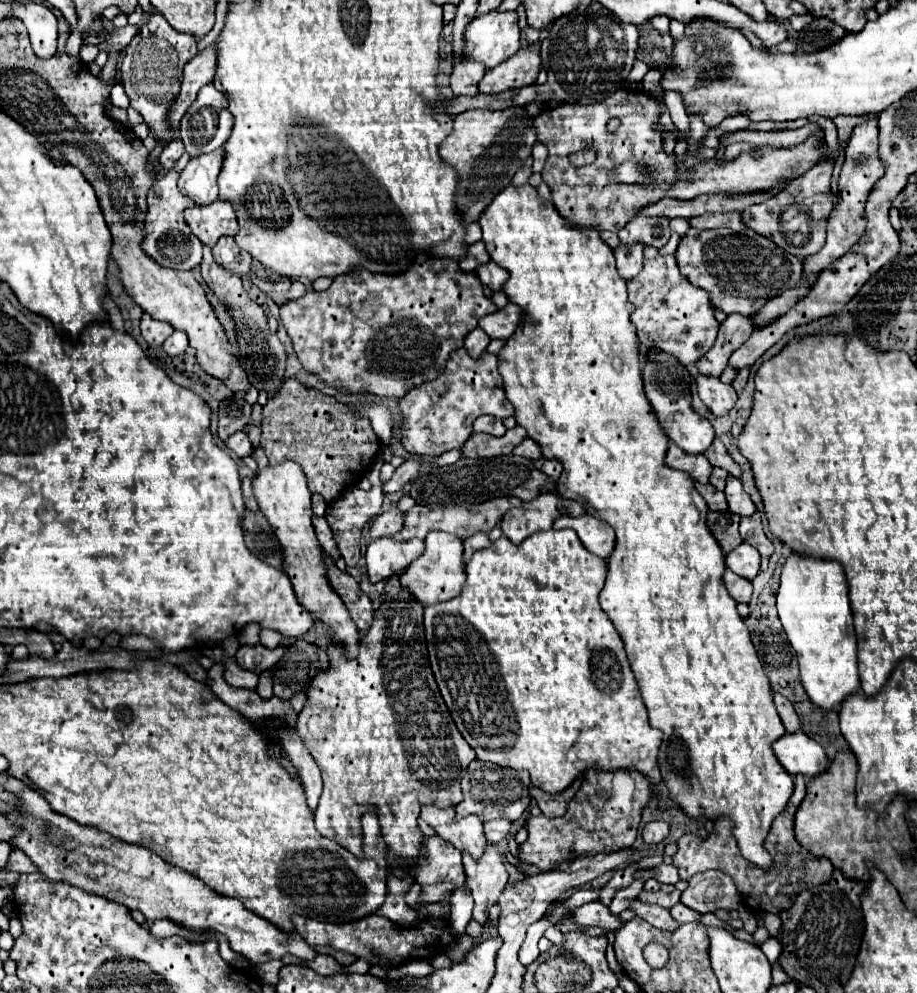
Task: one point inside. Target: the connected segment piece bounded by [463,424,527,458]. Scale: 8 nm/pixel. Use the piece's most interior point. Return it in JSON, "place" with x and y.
{"place":[479,445]}

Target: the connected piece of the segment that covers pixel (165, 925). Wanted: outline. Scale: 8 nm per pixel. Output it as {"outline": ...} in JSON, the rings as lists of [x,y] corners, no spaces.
{"outline":[[[159,920],[159,922],[153,922],[151,928],[149,928],[151,936],[157,938],[157,940],[163,940],[163,938],[171,938],[171,936],[177,936],[181,934],[183,938],[191,940],[195,938],[195,934],[191,930],[183,930],[181,926],[175,926],[175,922],[167,922],[167,920]]]}

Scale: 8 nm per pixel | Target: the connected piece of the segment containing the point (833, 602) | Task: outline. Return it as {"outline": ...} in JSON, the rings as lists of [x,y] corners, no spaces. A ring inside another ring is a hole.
{"outline":[[[789,554],[777,592],[777,612],[783,630],[797,654],[801,684],[809,700],[823,710],[837,710],[841,702],[859,692],[857,636],[847,596],[843,566],[833,560],[819,560]]]}

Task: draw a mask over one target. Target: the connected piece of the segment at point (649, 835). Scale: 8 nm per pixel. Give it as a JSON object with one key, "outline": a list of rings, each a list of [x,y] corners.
{"outline":[[[653,820],[643,828],[641,834],[647,844],[659,844],[669,834],[669,824],[665,820]]]}

